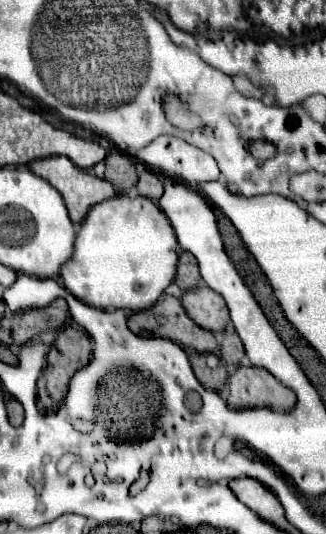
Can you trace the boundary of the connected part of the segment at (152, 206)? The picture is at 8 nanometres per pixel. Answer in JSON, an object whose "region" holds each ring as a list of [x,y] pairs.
{"region":[[[116,195],[104,203],[96,203],[92,211],[88,211],[88,219],[80,225],[74,241],[72,257],[62,265],[60,277],[64,287],[76,295],[86,305],[98,309],[128,309],[142,311],[152,307],[164,289],[172,283],[178,261],[178,243],[168,223],[168,217],[160,211],[160,207],[142,195],[130,199],[128,195]]]}

